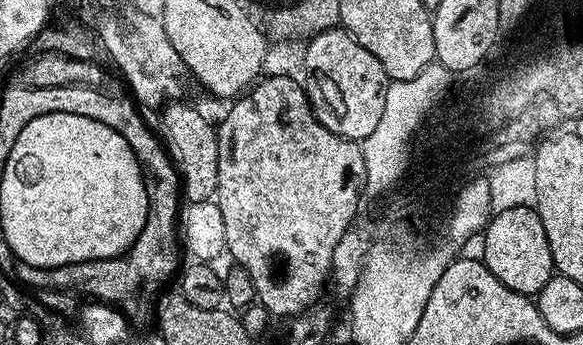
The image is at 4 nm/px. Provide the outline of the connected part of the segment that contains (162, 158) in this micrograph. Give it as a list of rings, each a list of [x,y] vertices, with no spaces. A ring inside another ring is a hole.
[[[146,127],[140,134],[130,141],[135,157],[141,166],[147,171],[144,173],[144,182],[147,187],[147,219],[139,233],[134,246],[134,277],[144,279],[148,285],[160,283],[172,275],[177,274],[180,267],[178,263],[178,218],[182,191],[179,184],[179,173],[175,169],[161,138],[156,136]],[[138,269],[138,271],[136,271]]]

